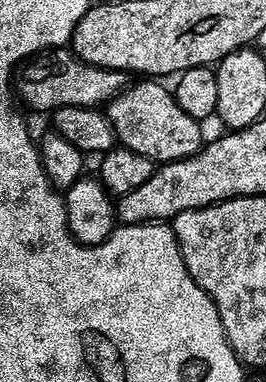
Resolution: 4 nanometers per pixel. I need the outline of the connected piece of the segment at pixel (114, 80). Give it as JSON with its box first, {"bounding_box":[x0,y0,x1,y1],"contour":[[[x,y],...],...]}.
{"bounding_box":[18,50,130,114],"contour":[[[64,50],[59,54],[41,54],[25,63],[18,72],[18,96],[36,112],[51,114],[66,106],[79,108],[100,108],[112,103],[114,97],[119,96],[125,88],[129,87],[130,76],[127,72],[115,72],[105,68],[95,68],[82,62],[71,51]]]}

